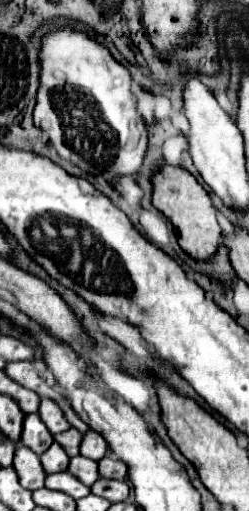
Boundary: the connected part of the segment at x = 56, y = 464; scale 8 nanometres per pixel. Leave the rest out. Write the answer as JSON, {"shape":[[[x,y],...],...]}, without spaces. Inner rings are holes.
{"shape":[[[57,442],[41,456],[41,464],[43,464],[45,474],[67,470],[67,462],[69,462],[69,456],[65,454],[65,450]]]}

